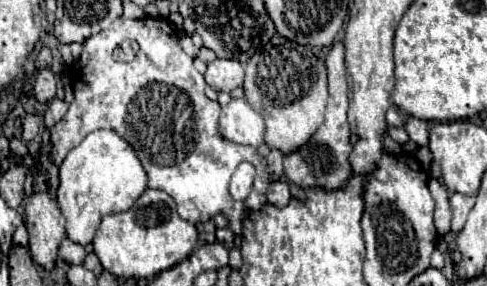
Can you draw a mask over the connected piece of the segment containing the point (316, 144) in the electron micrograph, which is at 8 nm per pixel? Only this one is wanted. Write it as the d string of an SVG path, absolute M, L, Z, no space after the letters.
M328 104L326 106L326 120L324 124L312 134L312 138L300 146L298 150L284 156L284 174L290 182L294 182L300 188L316 188L316 190L342 190L354 176L354 170L350 166L350 124L346 118L348 104Z

